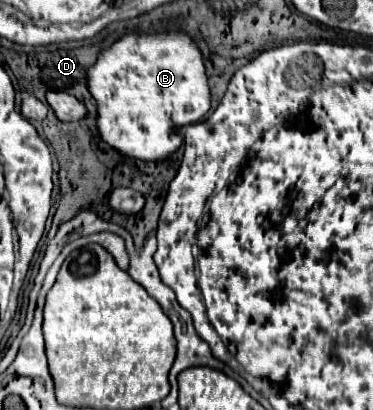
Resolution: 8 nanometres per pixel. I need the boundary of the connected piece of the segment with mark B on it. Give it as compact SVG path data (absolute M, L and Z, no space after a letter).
M183 33L165 35L125 35L105 49L97 63L89 67L89 91L97 103L97 129L103 141L127 157L143 161L159 161L169 157L181 145L181 129L197 123L211 107L211 95L205 77L205 65L197 45Z

